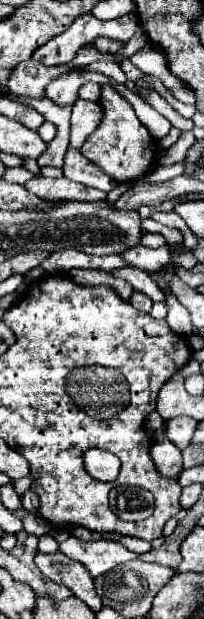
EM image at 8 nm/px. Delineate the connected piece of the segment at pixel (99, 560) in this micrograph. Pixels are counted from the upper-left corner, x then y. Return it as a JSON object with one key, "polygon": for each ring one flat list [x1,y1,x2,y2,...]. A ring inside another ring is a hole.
{"polygon":[[69,535,69,539,65,539,65,543,59,545,59,551,65,553,69,559,83,563,91,573,91,577,99,577,121,563,137,559,137,553,129,551,119,541,111,539,83,541,77,539,75,535]]}

